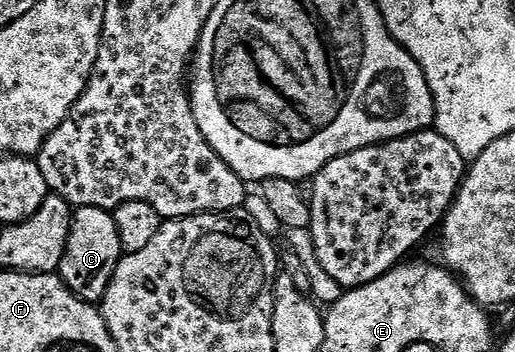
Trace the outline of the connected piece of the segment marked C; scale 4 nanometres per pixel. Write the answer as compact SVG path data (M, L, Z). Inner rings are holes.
M79 207L72 215L67 253L62 259L58 273L77 297L83 301L100 303L103 302L104 293L110 287L123 256L125 252L115 216L107 209Z

